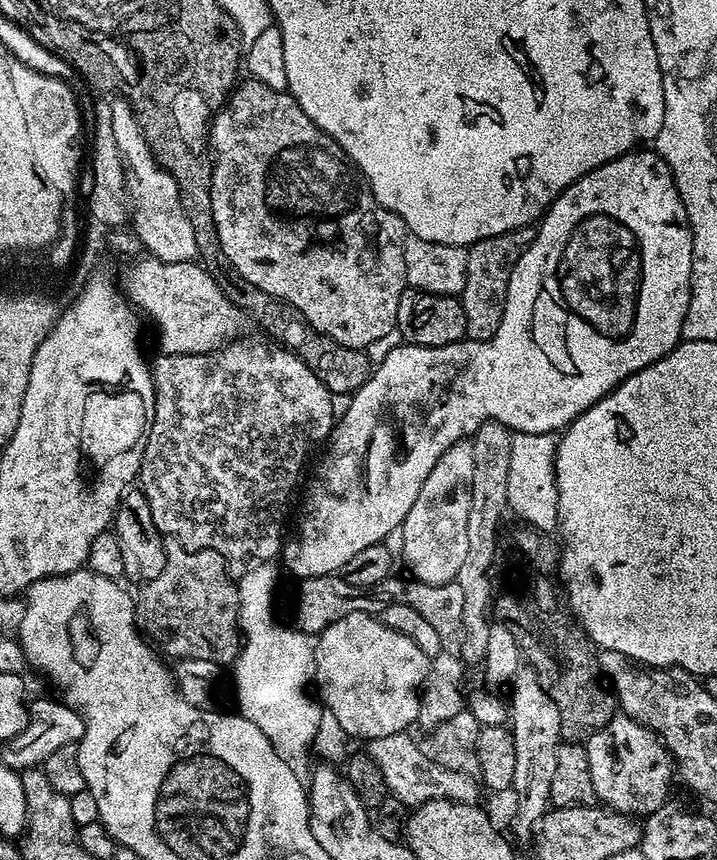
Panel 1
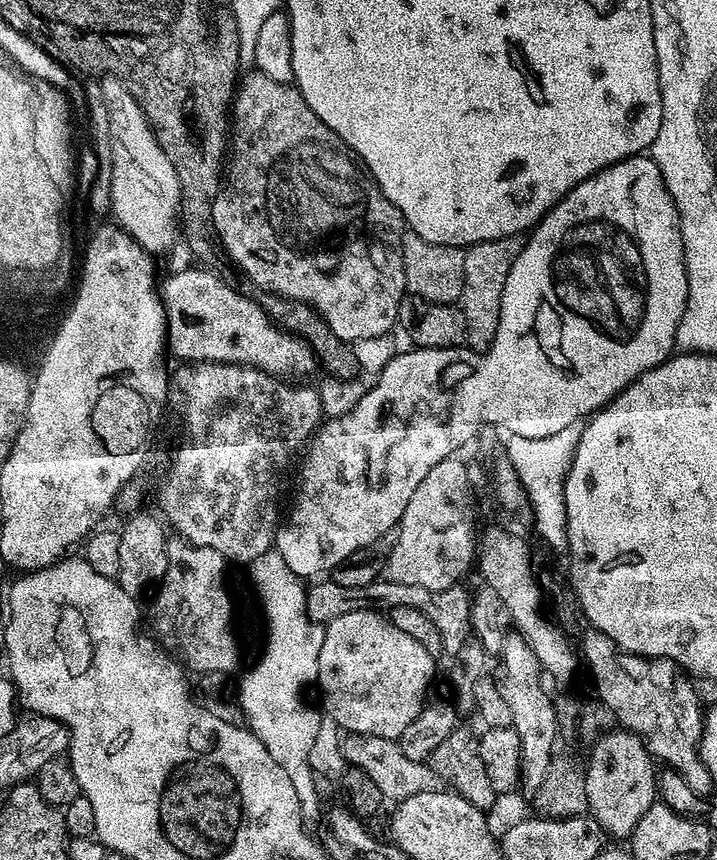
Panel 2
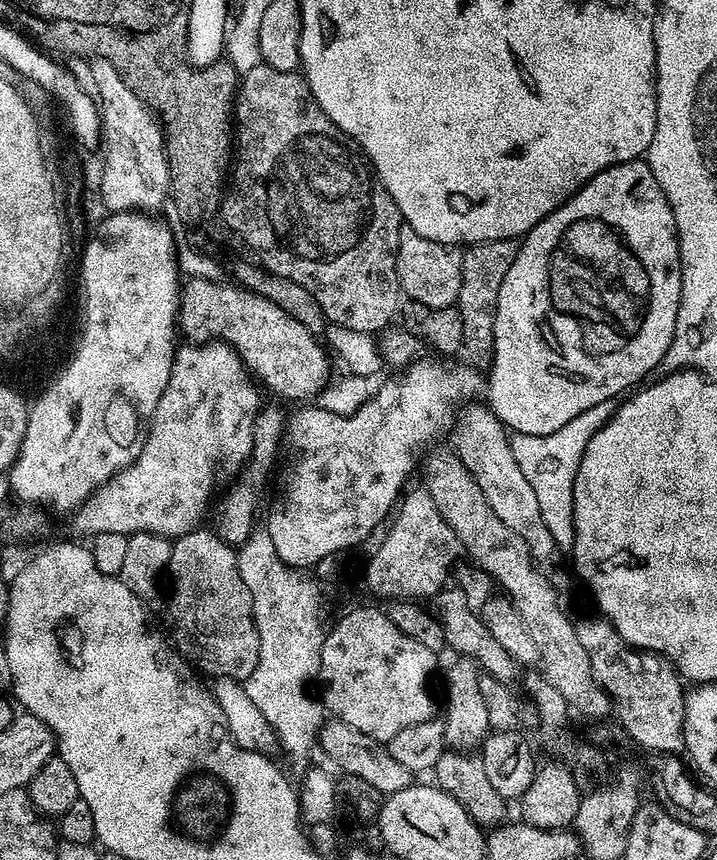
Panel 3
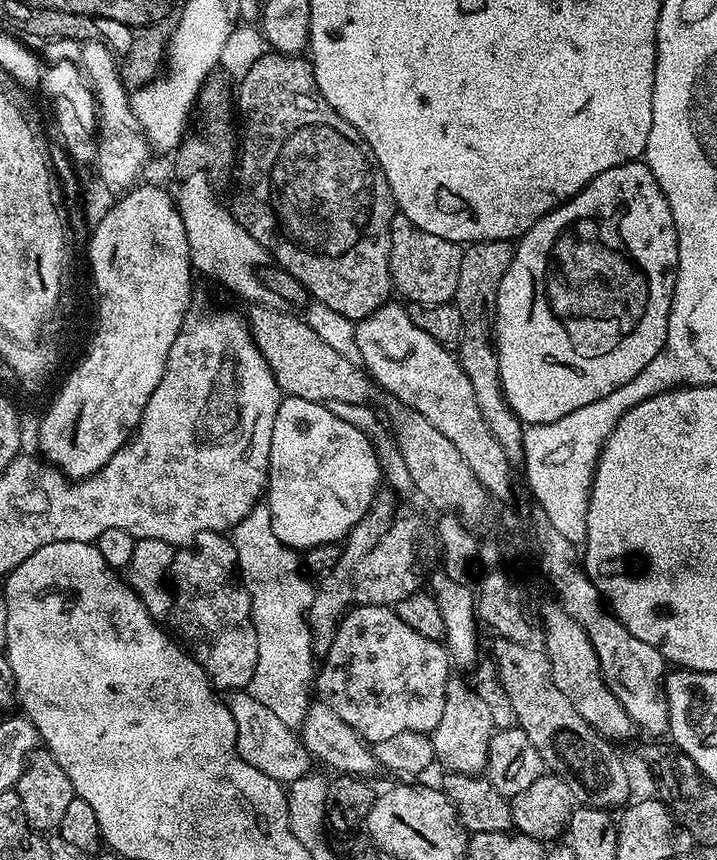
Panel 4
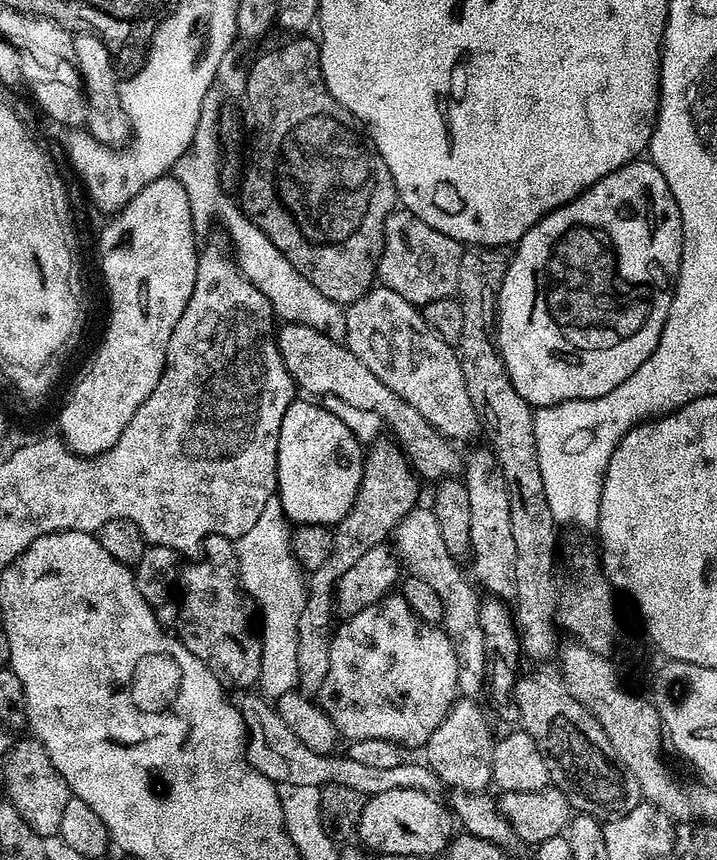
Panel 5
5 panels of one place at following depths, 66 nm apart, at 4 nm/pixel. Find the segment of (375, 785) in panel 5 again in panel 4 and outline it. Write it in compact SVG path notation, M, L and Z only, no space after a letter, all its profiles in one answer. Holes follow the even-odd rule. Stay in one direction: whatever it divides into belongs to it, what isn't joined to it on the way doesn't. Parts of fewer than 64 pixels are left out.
M236 690L229 696L232 697L227 697L226 703L236 727L236 751L243 760L285 786L310 772L314 760L308 755L297 729L286 726L286 722L282 722L282 718L276 717L270 709L262 706L262 702L258 702L251 691Z

